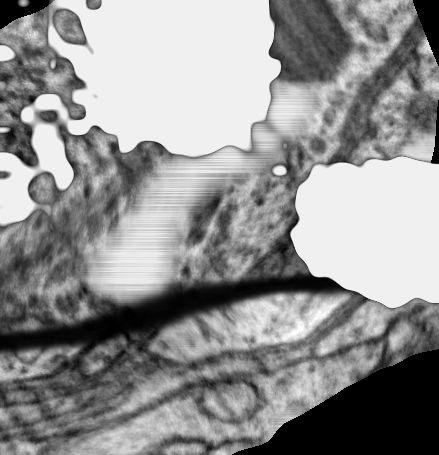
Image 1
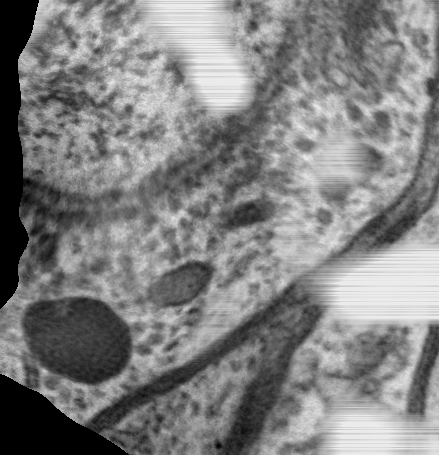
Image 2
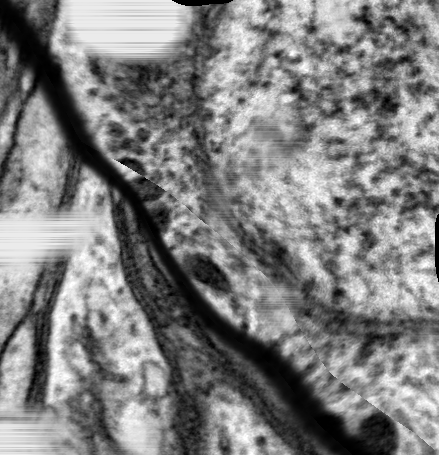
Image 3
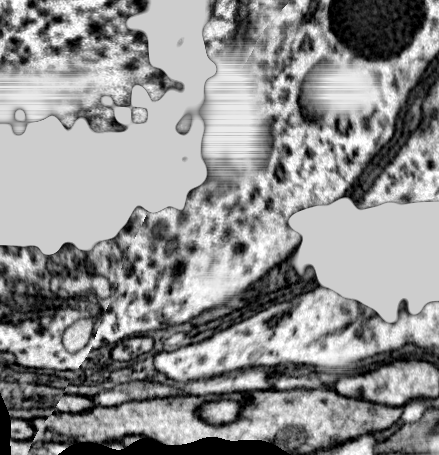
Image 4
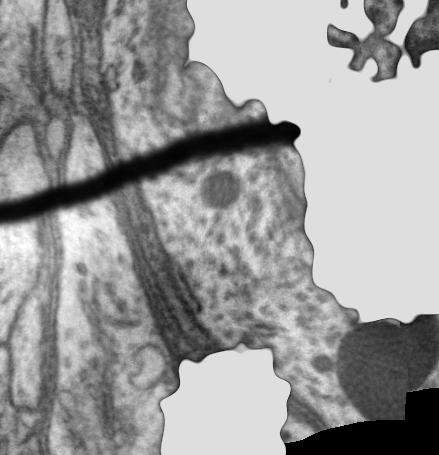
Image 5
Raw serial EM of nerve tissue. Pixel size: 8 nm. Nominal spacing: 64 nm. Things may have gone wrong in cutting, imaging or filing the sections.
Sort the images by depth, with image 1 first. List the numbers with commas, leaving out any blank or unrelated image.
1, 4, 2, 3, 5

